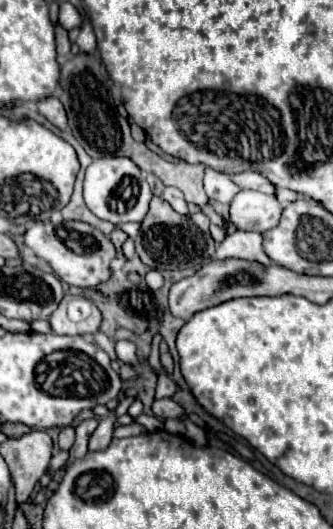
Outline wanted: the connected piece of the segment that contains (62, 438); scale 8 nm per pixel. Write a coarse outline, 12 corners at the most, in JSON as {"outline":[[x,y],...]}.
{"outline":[[74,424],[60,430],[58,444],[68,450],[74,440]]}

